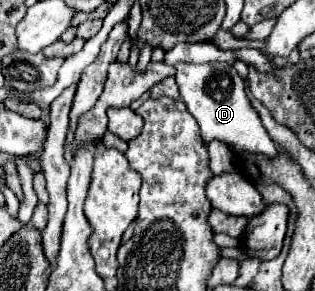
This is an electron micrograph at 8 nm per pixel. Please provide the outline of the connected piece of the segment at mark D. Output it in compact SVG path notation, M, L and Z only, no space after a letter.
M177 62L175 64L175 78L181 92L181 100L185 102L189 114L197 120L201 128L203 140L221 140L229 148L243 152L261 152L269 158L277 156L275 142L267 136L255 108L251 106L245 94L245 82L237 74L237 70L227 62L207 62L207 64L193 64L193 62Z

